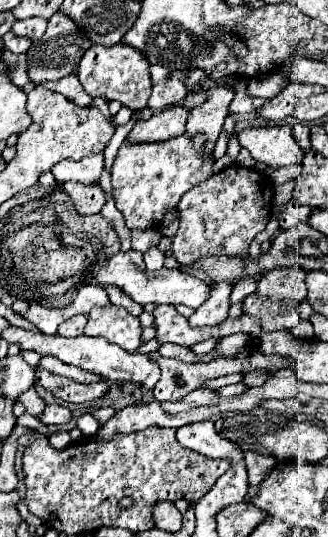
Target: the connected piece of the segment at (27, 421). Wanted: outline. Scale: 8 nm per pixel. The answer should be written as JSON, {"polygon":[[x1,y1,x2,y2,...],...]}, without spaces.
{"polygon":[[23,415,23,417,19,417,17,419,17,425,35,429,38,433,43,433,44,435,51,435,55,429,51,427,51,431,48,429,47,426,43,425,40,421,37,421,35,417,31,417,31,415]]}

